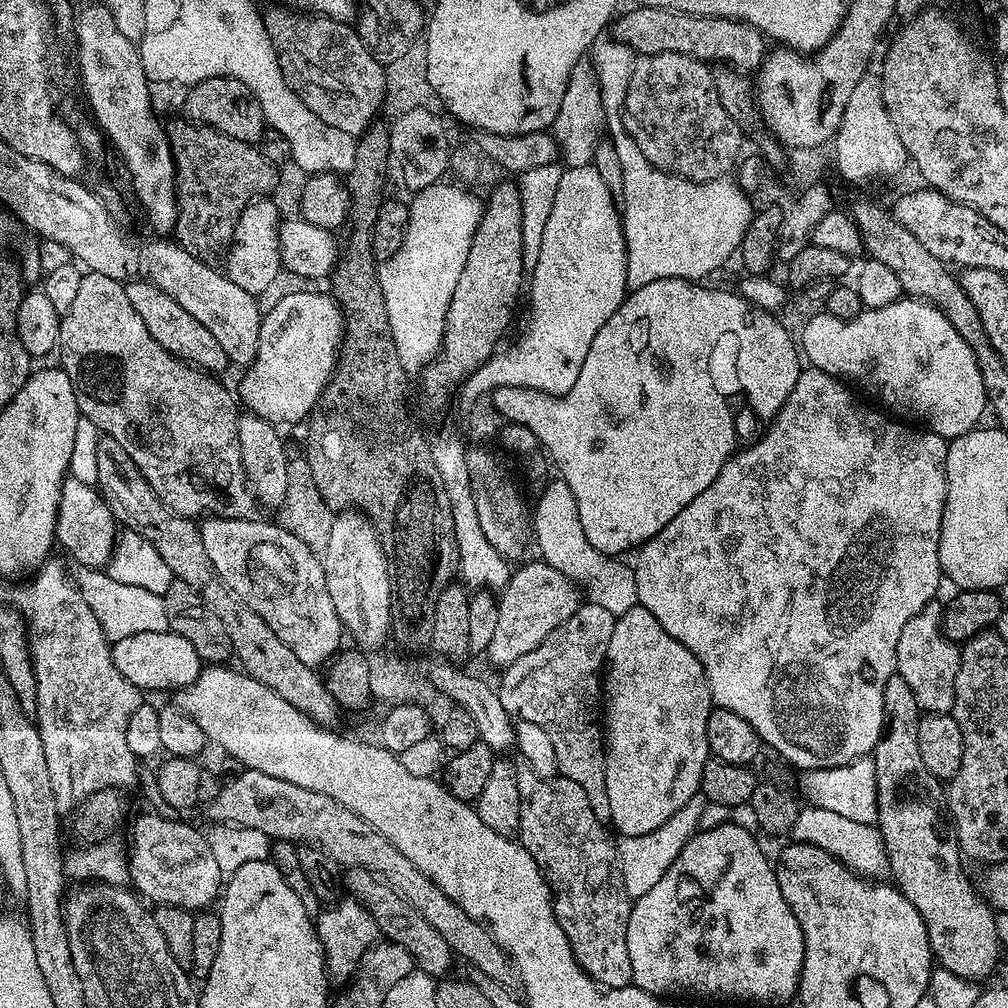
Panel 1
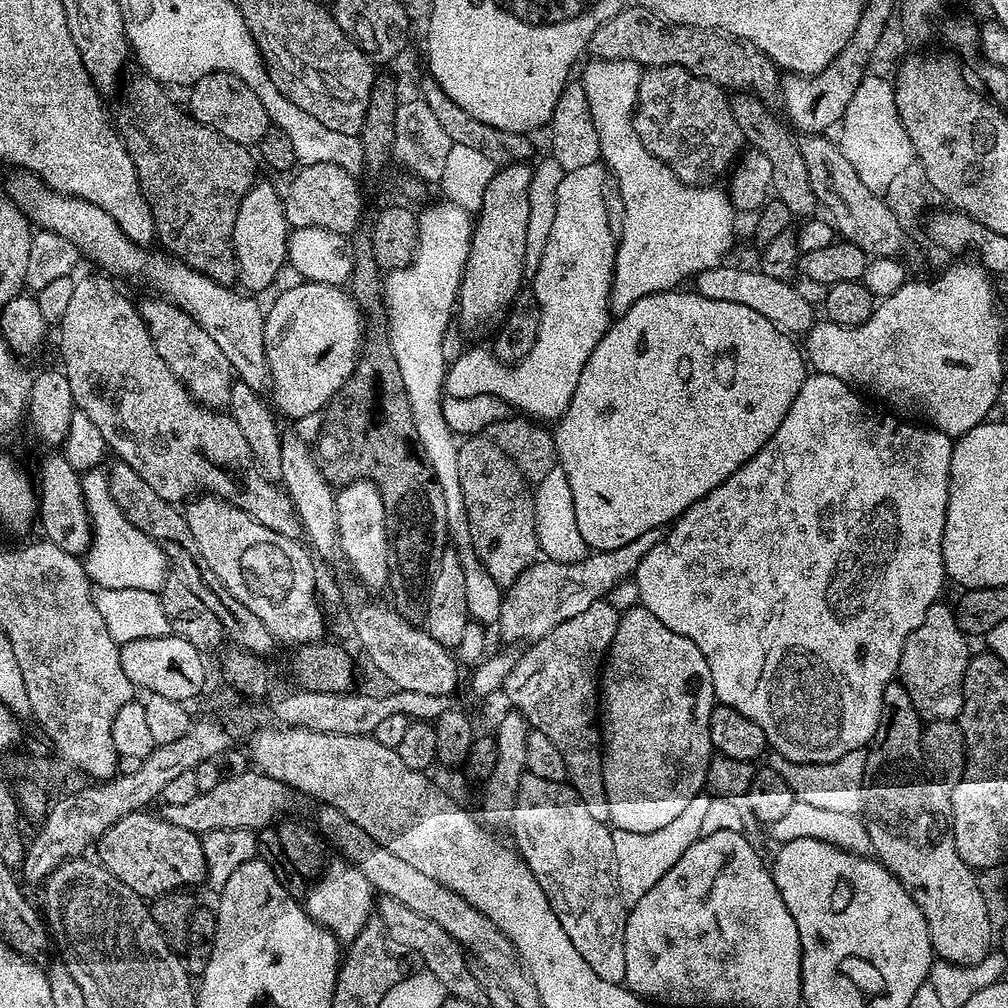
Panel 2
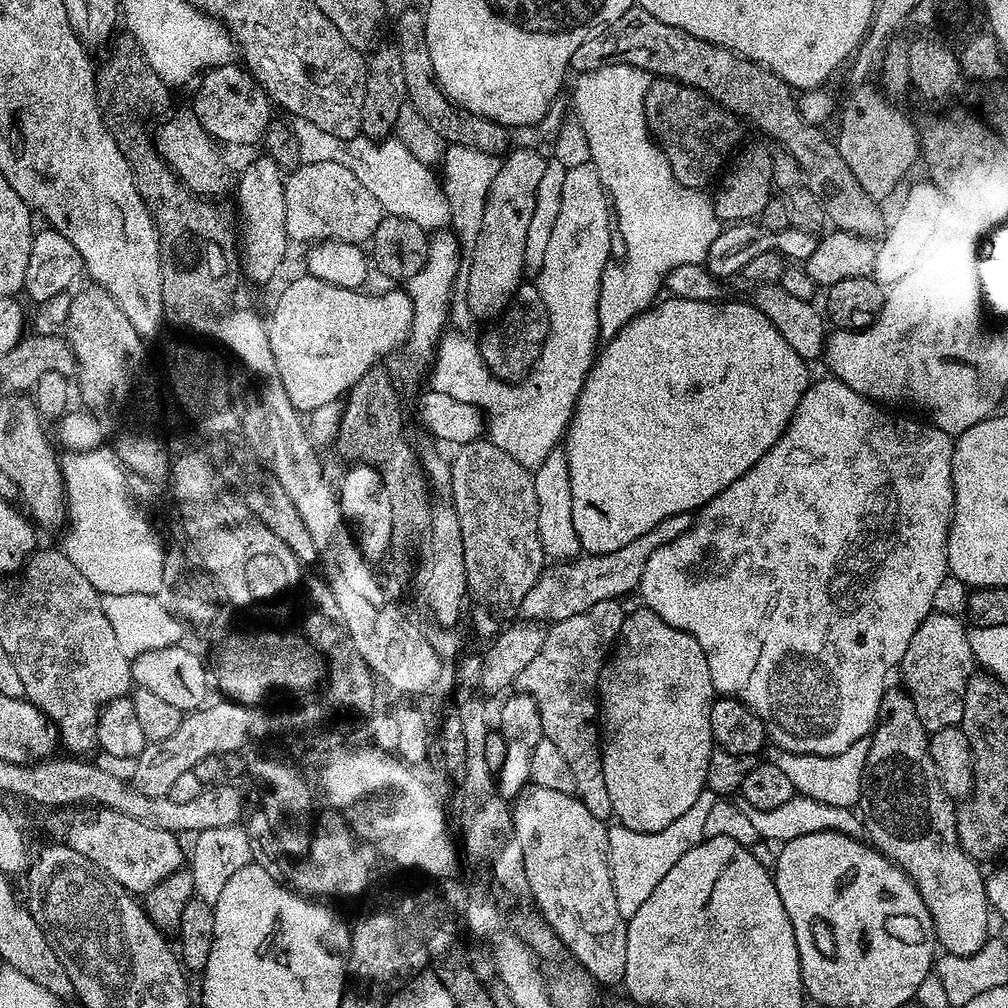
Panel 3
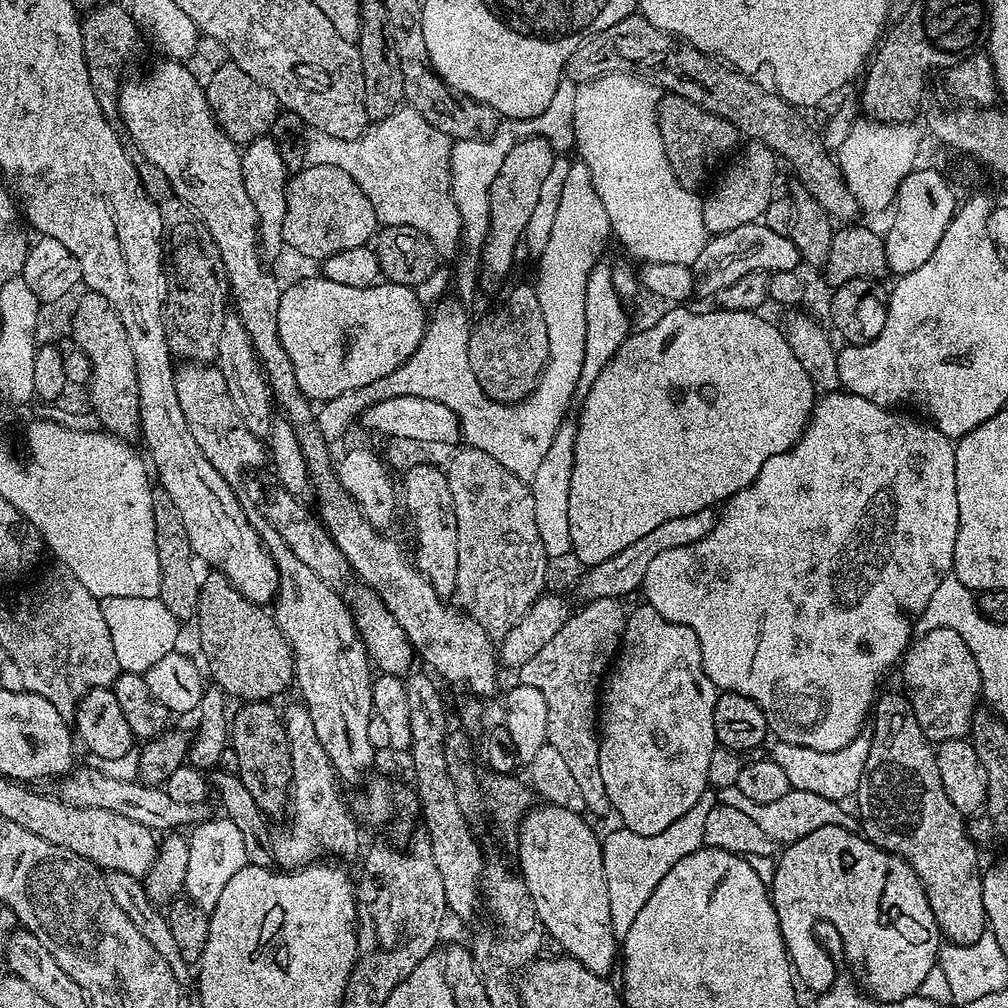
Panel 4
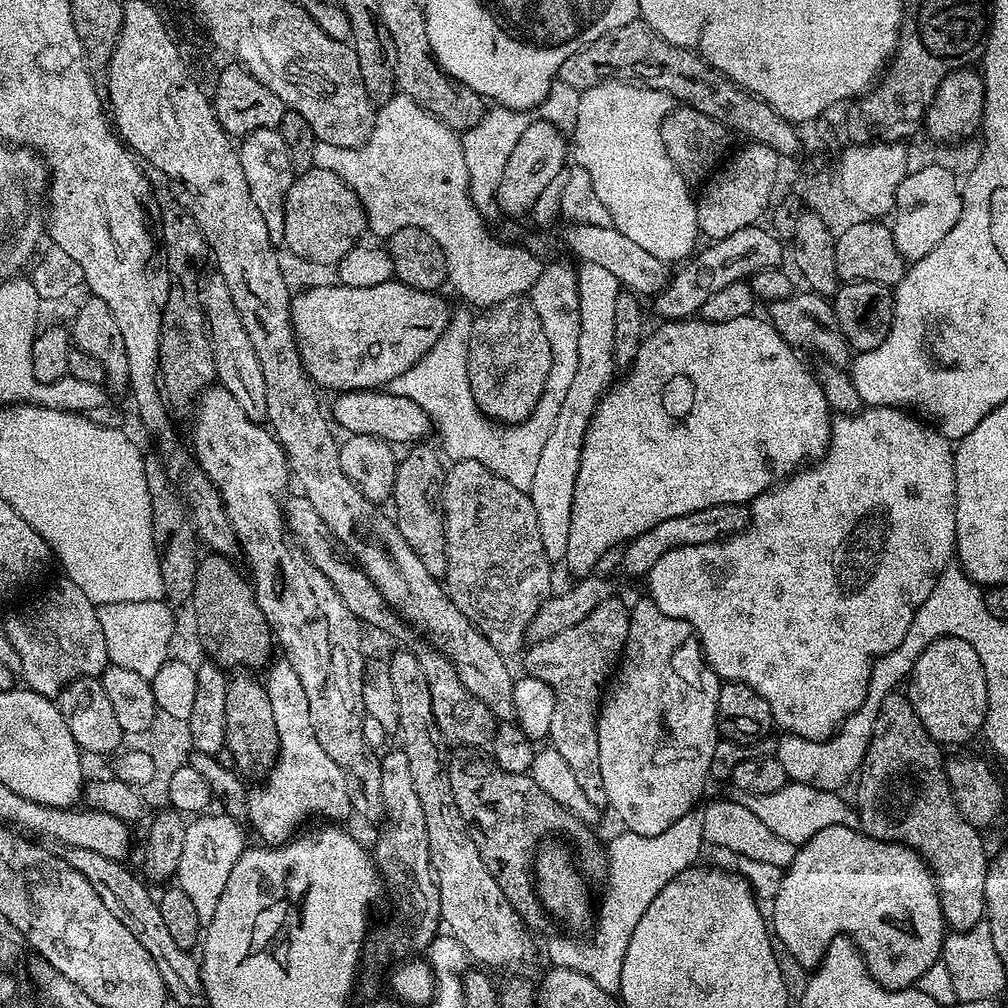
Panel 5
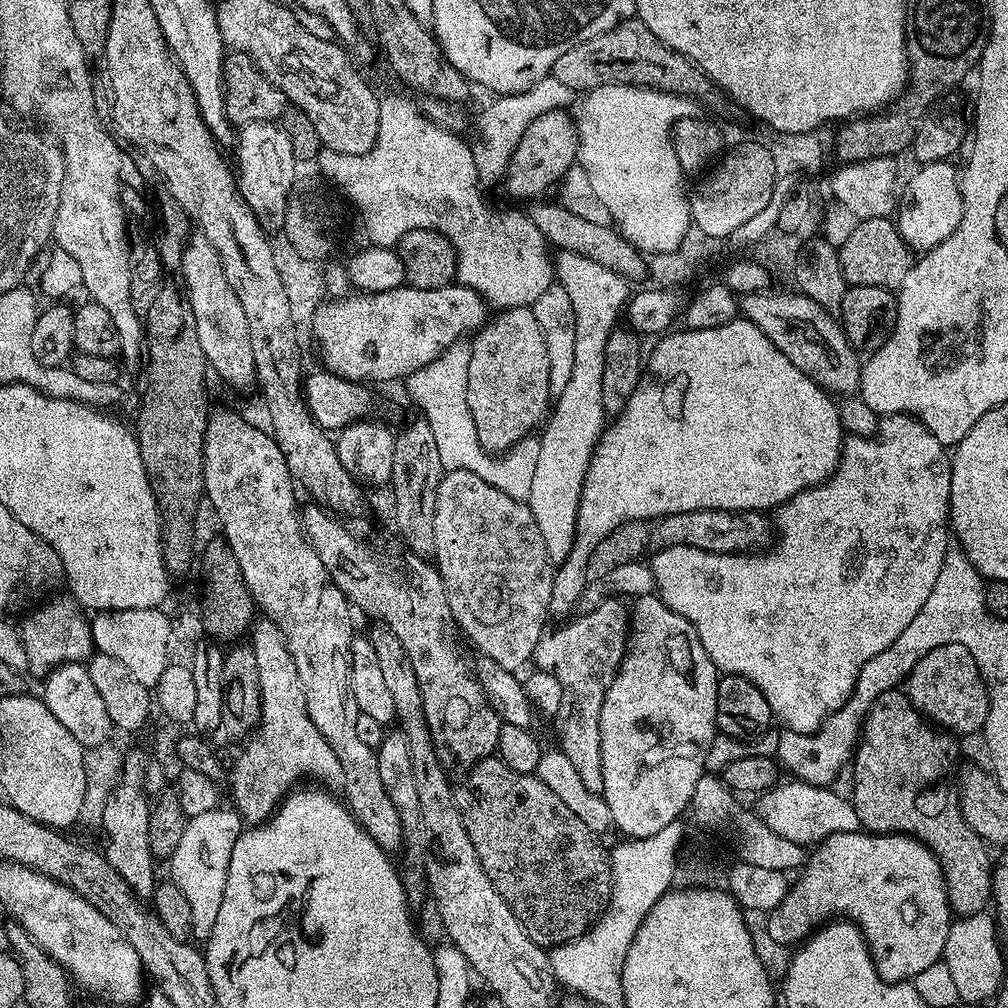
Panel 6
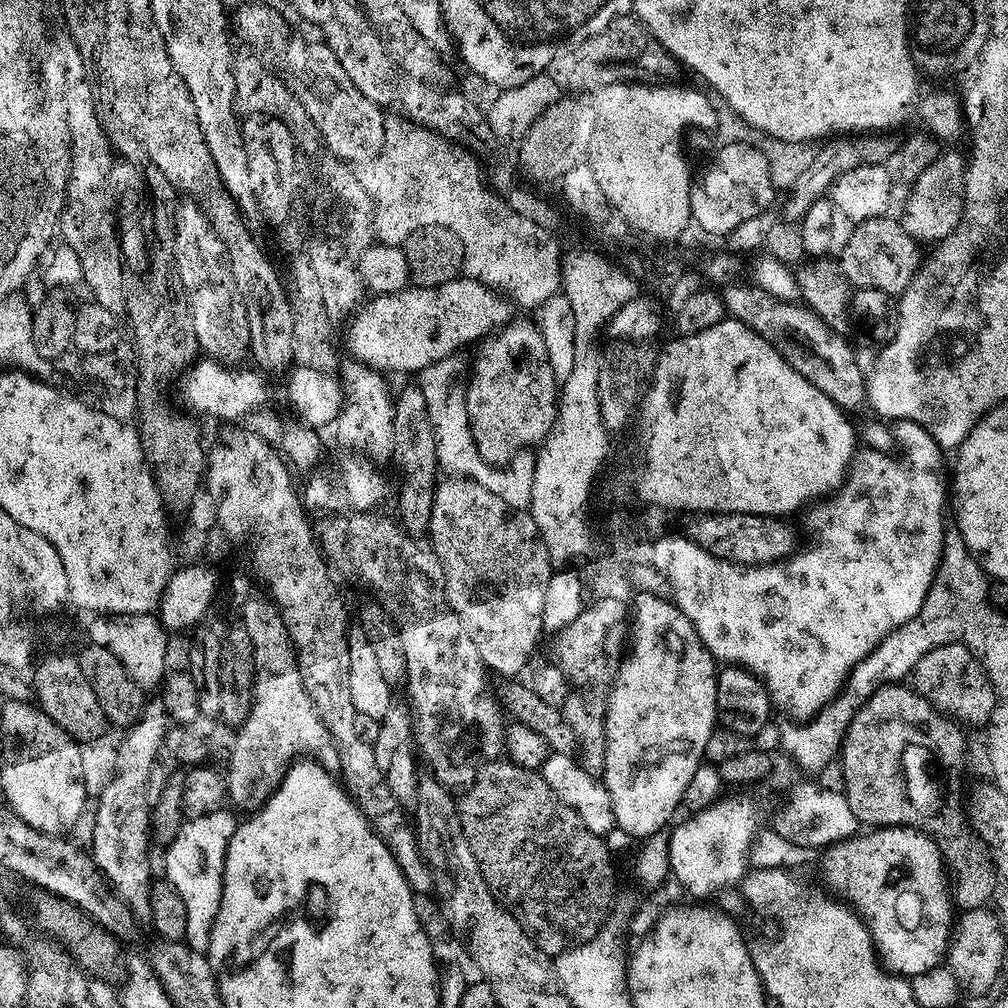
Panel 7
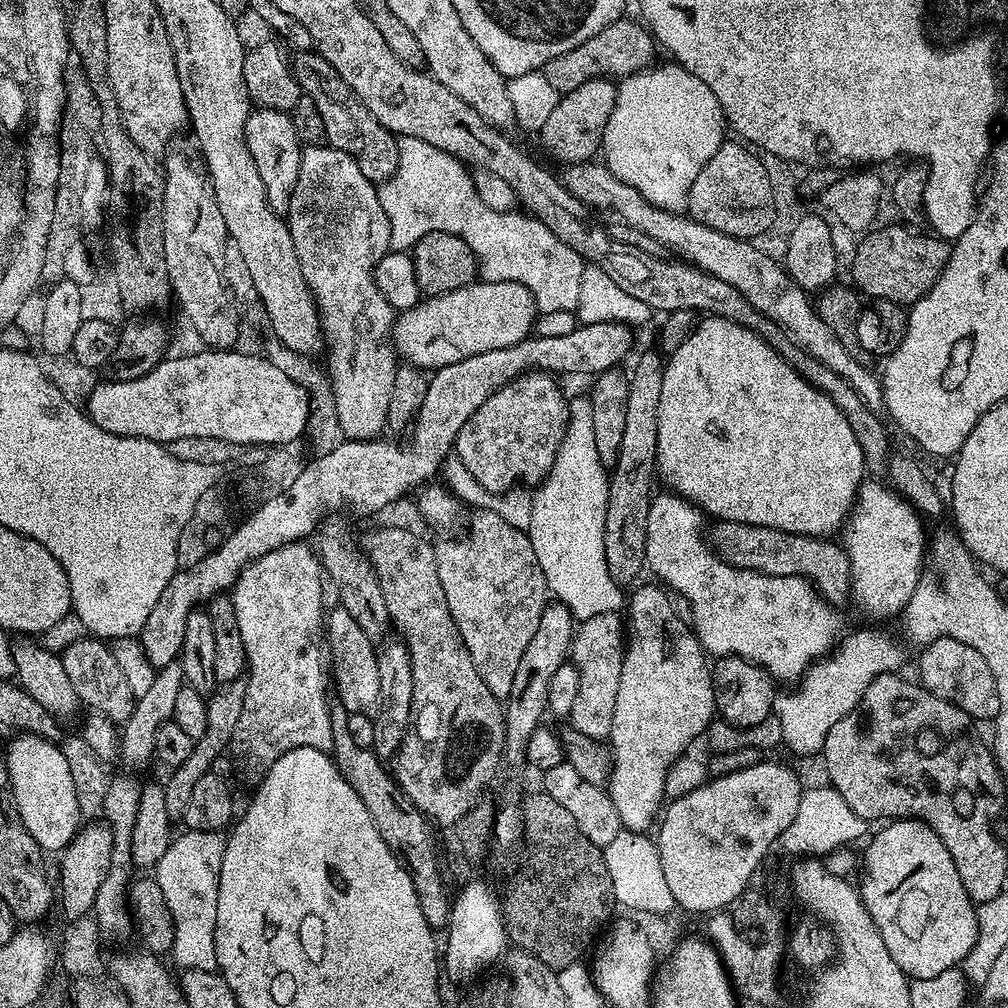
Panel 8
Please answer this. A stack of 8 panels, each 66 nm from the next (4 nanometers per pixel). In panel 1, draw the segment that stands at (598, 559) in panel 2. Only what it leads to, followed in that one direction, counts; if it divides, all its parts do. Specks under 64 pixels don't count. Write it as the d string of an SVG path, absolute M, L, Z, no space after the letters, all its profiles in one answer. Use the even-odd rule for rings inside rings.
M536 558L533 564L521 563L520 569L513 571L508 577L508 585L498 596L497 622L494 638L486 651L486 658L497 670L509 668L522 654L530 654L534 646L538 646L570 614L574 614L582 603L582 592L575 582L566 578L554 566L545 564L543 559Z

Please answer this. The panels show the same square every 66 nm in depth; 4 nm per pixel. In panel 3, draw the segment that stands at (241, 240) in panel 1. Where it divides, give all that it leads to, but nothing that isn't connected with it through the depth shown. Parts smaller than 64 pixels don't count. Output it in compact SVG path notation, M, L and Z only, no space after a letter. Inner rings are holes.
M260 154L244 168L240 185L236 188L236 200L240 203L240 216L244 219L242 234L242 272L256 284L264 284L276 276L276 271L288 256L290 241L286 232L285 199L283 198L285 177L278 165L266 154Z

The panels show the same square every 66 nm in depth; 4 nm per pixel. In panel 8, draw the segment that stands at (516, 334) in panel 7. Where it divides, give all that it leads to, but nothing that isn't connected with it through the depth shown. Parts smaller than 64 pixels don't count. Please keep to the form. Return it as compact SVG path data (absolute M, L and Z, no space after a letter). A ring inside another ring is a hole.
M526 371L490 394L462 426L454 456L468 467L470 475L480 479L486 491L503 494L519 484L539 486L554 466L565 425L562 404L560 408L556 401L556 380L547 372Z

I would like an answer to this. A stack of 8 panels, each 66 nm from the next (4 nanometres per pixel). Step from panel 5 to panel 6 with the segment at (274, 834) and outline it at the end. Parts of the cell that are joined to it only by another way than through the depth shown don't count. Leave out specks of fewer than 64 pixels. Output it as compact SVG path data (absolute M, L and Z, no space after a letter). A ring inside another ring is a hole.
M257 623L250 636L252 653L254 658L258 658L260 727L249 739L253 740L241 750L236 765L230 768L231 803L241 821L248 826L265 823L279 809L285 797L299 785L296 783L303 776L317 780L320 783L317 785L328 790L344 787L342 762L338 762L338 754L330 750L330 742L322 738L318 726L314 726L306 710L306 694L302 690L302 682L298 682L298 666L294 666L294 658L290 658L284 636L275 624L263 623Z

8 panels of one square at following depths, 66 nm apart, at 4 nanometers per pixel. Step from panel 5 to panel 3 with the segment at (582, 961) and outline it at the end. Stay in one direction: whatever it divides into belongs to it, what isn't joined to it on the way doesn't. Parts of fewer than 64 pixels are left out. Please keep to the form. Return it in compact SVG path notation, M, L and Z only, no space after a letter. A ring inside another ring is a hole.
M710 791L698 794L694 806L690 806L682 818L674 818L670 826L662 826L662 830L639 832L619 822L608 828L608 865L614 882L614 898L618 898L618 914L622 914L626 922L646 903L646 898L654 894L654 886L670 874L670 866L674 866L686 850L694 850L694 846L706 839L703 832L705 823L717 801L718 798Z

